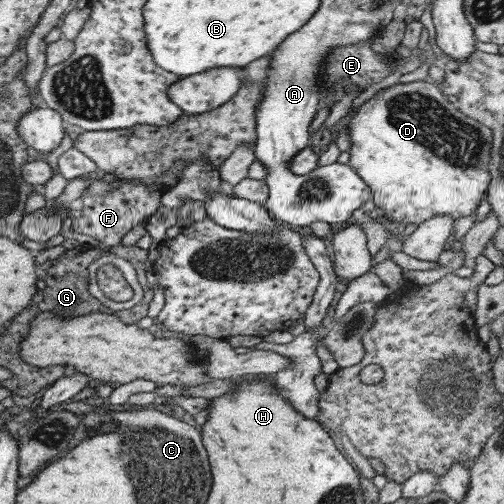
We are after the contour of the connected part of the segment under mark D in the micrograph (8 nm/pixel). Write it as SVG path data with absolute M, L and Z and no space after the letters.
M429 79L424 81L414 81L408 83L397 83L393 86L381 89L379 93L369 98L365 103L360 105L357 109L354 109L353 116L345 124L348 126L348 134L350 138L349 153L349 166L355 169L357 176L370 188L373 204L379 210L383 210L383 216L379 216L379 220L382 218L389 220L389 222L401 222L401 224L413 224L417 226L427 220L427 218L433 218L433 216L439 216L445 214L457 220L457 218L463 218L463 216L469 216L471 212L475 212L477 206L479 206L479 200L486 198L485 192L489 186L489 173L487 173L487 166L489 162L489 152L491 152L491 129L483 126L481 123L473 120L473 118L466 117L455 104L447 102L445 96L442 95L442 91L439 86L431 82Z

